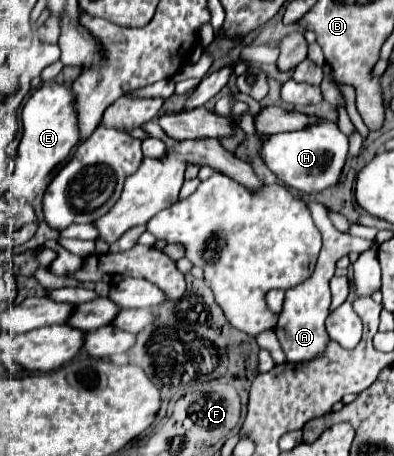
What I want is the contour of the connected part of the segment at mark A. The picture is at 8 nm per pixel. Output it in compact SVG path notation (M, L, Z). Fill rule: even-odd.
M312 201L312 203L306 203L310 213L312 213L312 219L316 223L316 227L320 229L322 233L322 239L324 239L324 245L322 245L322 251L320 251L320 257L318 257L318 263L316 263L316 269L314 273L302 283L302 285L296 285L292 289L286 291L286 299L284 299L284 307L282 307L282 313L278 315L278 323L276 323L276 337L280 341L280 347L286 355L286 359L290 363L300 363L300 361L312 361L312 359L318 359L320 355L324 355L326 347L328 347L328 333L326 333L326 317L330 315L330 289L328 289L328 281L330 277L334 275L334 269L336 269L336 261L352 251L356 253L362 253L366 249L370 249L376 241L366 241L366 239L358 239L358 237L352 237L352 235L346 235L346 233L340 233L328 219L326 215L326 207Z

